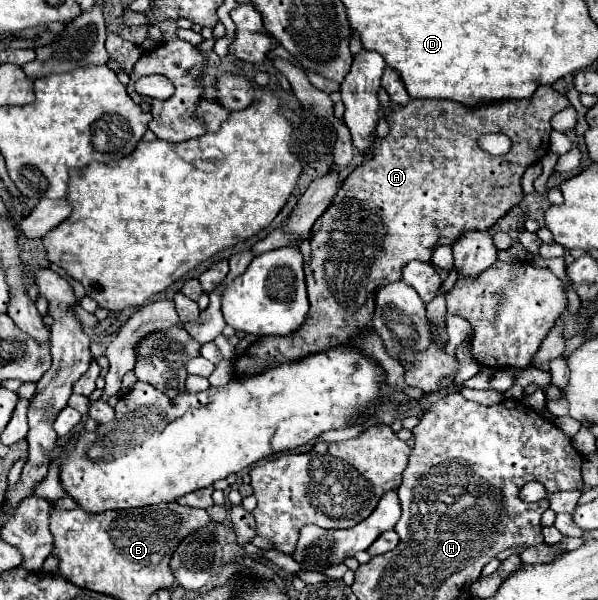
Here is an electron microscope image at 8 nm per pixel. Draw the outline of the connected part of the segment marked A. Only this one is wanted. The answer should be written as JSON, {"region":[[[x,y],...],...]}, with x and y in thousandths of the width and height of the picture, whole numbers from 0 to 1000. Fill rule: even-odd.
{"region":[[[908,142],[901,145],[888,165],[875,165],[875,168],[858,168],[858,165],[844,165],[844,168],[824,168],[824,172],[814,172],[814,175],[798,175],[798,178],[781,178],[781,175],[771,175],[764,168],[751,168],[751,165],[687,165],[681,175],[664,175],[657,168],[651,168],[647,178],[637,178],[634,185],[634,195],[640,195],[647,205],[651,205],[651,222],[644,228],[630,228],[624,235],[624,255],[620,258],[610,258],[607,262],[607,272],[600,278],[590,282],[590,288],[570,305],[564,325],[557,328],[550,348],[527,368],[523,382],[520,382],[520,395],[517,395],[517,405],[520,405],[520,432],[517,438],[510,438],[510,468],[513,468],[513,488],[517,488],[517,532],[503,542],[503,552],[490,555],[490,558],[480,558],[480,562],[443,562],[443,565],[433,565],[430,568],[430,578],[423,578],[423,585],[413,585],[406,595],[393,598],[390,602],[390,612],[393,612],[393,628],[416,628],[416,625],[426,625],[426,622],[436,622],[463,605],[477,605],[477,602],[490,602],[490,598],[503,598],[517,588],[530,588],[530,585],[540,585],[543,578],[560,578],[564,572],[587,572],[587,562],[600,555],[604,545],[614,545],[620,542],[620,535],[590,535],[590,528],[600,522],[604,512],[614,512],[624,505],[624,495],[634,482],[634,475],[644,475],[644,472],[657,472],[657,468],[667,468],[671,465],[671,448],[677,438],[697,432],[697,435],[717,435],[721,432],[721,422],[727,412],[734,408],[754,408],[764,392],[771,392],[774,385],[781,382],[801,382],[801,385],[814,385],[824,372],[831,372],[834,362],[841,362],[858,342],[865,342],[871,332],[875,332],[875,318],[871,318],[871,295],[878,288],[881,278],[888,278],[891,272],[905,268],[905,262],[918,252],[918,222],[921,222],[921,195],[941,182],[948,182],[955,172],[952,165],[935,155],[931,148],[925,148],[921,142]],[[811,222],[844,222],[851,232],[855,232],[855,248],[851,255],[844,258],[818,258],[814,252],[808,252],[801,245],[801,228],[811,225]]]}

